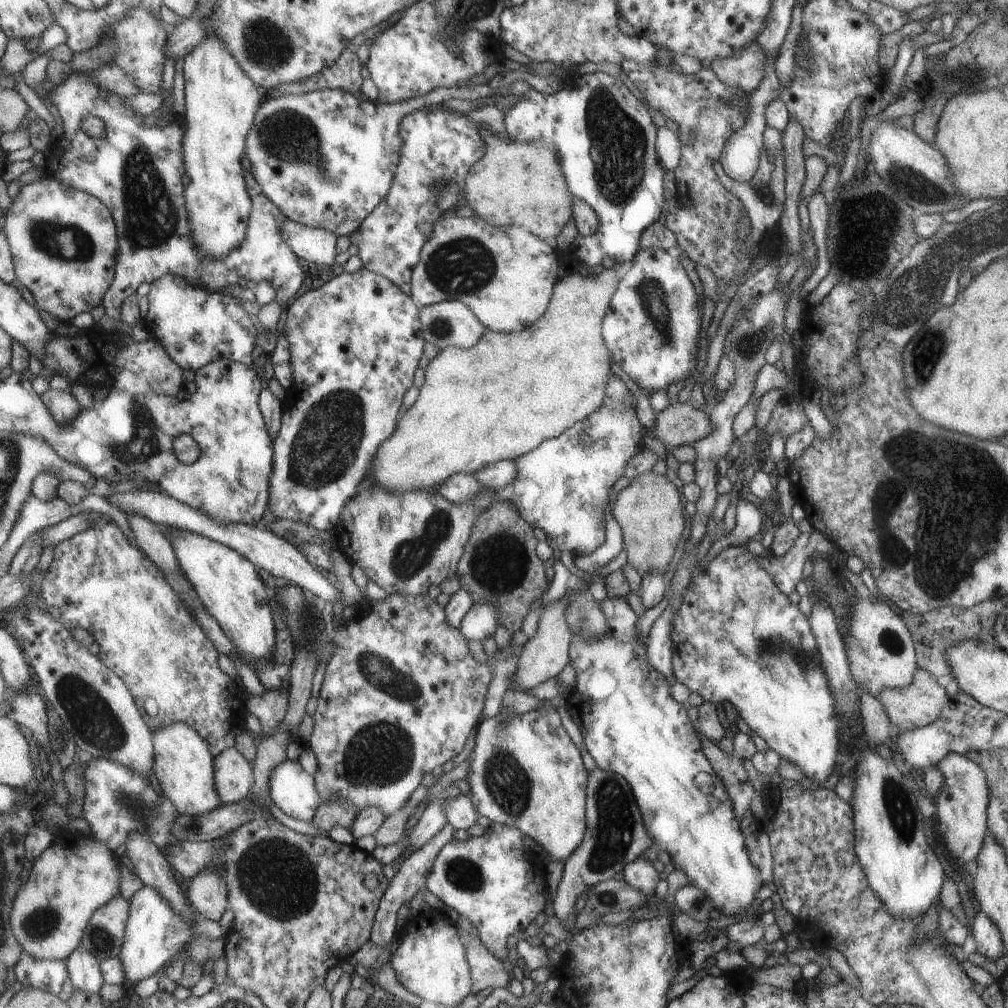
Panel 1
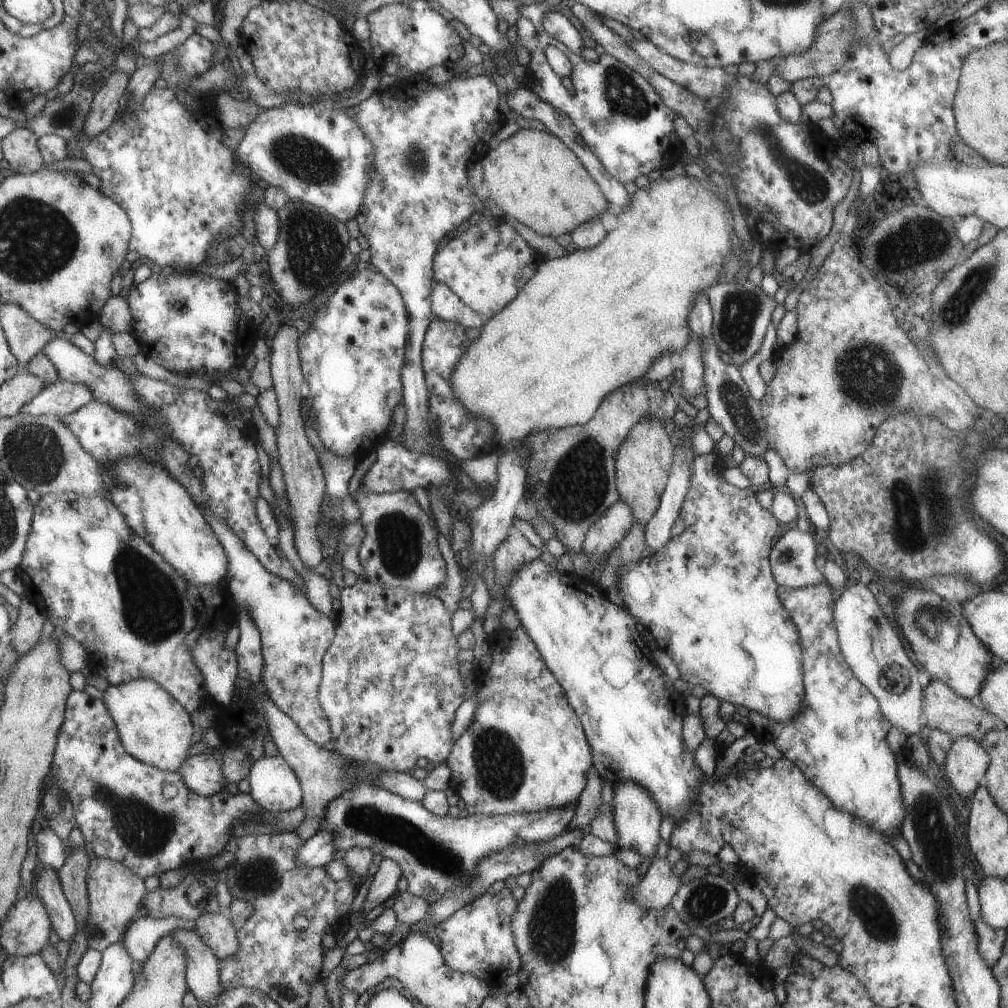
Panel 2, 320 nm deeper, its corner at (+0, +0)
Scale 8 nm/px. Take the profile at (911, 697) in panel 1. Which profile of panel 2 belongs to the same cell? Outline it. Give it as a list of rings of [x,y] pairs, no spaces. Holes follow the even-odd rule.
[[[931,679],[922,690],[922,723],[929,728],[949,733],[953,738],[968,736],[979,742],[980,738],[991,731],[995,722],[993,716],[983,708],[975,706],[970,699],[957,696],[944,682]]]

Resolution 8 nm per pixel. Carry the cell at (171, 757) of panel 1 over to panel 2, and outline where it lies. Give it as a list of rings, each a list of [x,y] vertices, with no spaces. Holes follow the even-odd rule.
[[[152,678],[133,679],[120,685],[111,685],[103,692],[103,701],[115,719],[118,731],[131,756],[166,771],[178,771],[187,757],[198,727],[180,700]]]

